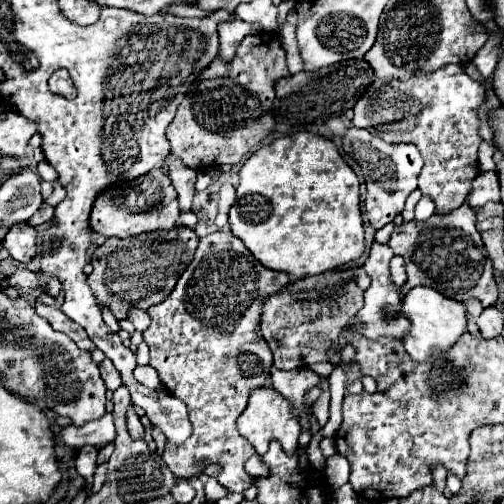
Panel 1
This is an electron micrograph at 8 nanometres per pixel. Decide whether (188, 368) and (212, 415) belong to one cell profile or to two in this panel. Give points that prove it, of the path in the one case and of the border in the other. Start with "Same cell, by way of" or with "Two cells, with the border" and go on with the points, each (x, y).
Same cell, by way of (216, 385)

